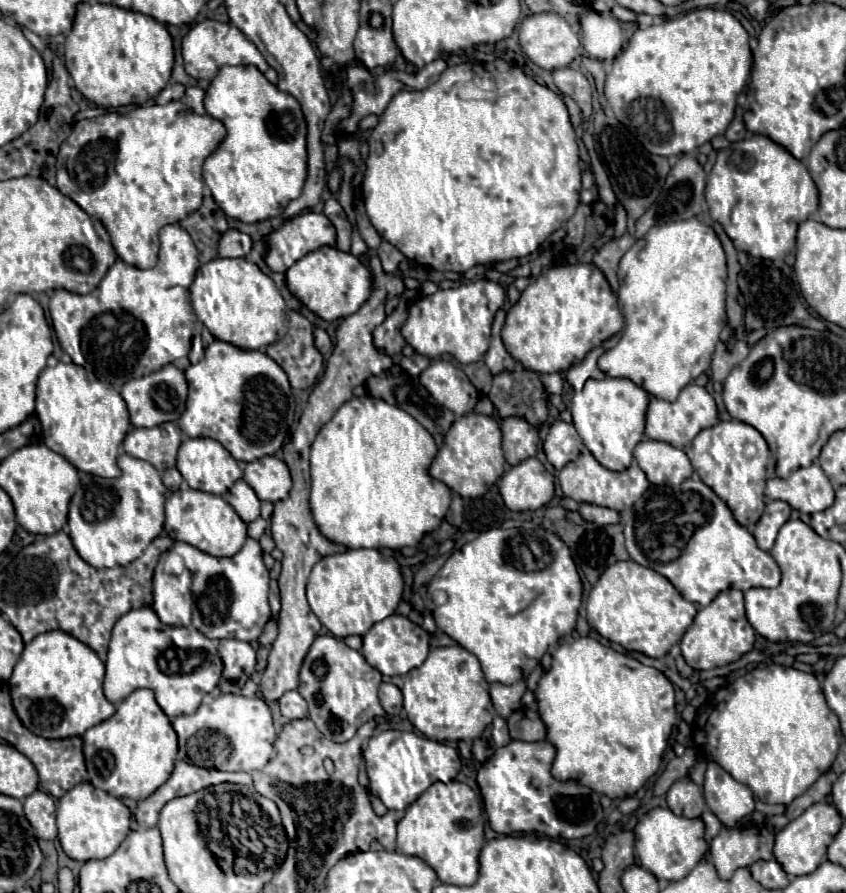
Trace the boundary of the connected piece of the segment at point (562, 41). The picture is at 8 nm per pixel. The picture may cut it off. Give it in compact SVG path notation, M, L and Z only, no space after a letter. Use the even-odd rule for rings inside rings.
M538 13L538 15L530 15L522 21L522 25L520 25L520 47L522 47L524 55L534 65L548 69L548 71L554 71L554 69L562 69L562 67L570 65L570 61L578 53L580 39L570 29L570 25L564 21L564 17L560 17L556 13Z

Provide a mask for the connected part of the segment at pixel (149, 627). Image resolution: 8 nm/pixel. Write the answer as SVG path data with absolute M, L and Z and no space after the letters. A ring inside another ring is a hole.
M142 607L126 613L112 629L112 639L106 659L104 695L110 703L118 705L134 689L148 687L156 693L156 701L168 717L194 713L216 685L222 673L222 659L218 657L216 641L202 637L194 627L170 627L164 625L152 607ZM180 657L182 671L166 673L164 663Z

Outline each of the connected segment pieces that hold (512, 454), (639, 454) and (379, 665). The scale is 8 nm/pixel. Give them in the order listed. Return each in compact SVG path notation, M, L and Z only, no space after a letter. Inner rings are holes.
M508 417L502 423L502 447L510 465L518 465L520 461L534 457L538 443L538 429L526 425L526 421L522 421L520 417Z
M644 439L636 445L634 459L652 485L680 485L692 475L686 453L670 443Z
M396 613L378 621L364 635L364 645L362 645L362 655L366 657L366 661L386 677L406 675L410 669L422 665L428 651L430 651L430 635L422 627L412 623L408 617Z

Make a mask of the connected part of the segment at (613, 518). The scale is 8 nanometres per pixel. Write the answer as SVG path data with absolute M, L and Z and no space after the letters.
M582 503L580 505L580 515L596 525L610 525L610 523L620 523L622 515L614 509L608 507L600 507L600 505L590 505L590 503Z

